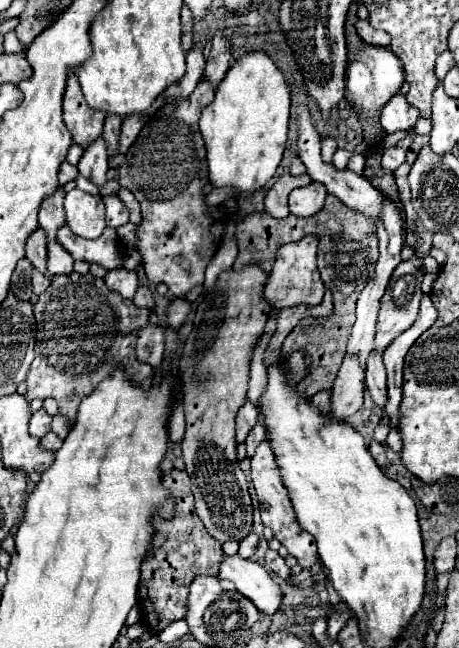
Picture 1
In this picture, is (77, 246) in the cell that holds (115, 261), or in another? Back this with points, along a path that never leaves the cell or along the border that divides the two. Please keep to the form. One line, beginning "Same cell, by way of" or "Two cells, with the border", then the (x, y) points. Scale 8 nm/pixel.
Same cell, by way of (89, 244)

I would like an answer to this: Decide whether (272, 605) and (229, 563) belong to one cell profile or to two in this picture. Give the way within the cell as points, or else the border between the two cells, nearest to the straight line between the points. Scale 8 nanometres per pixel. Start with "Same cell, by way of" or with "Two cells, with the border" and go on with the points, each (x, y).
Same cell, by way of (251, 584)

